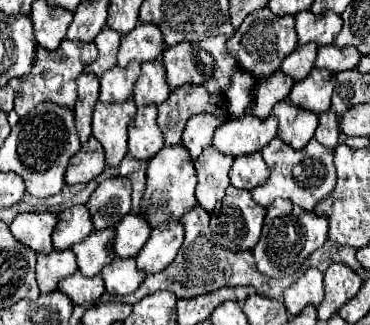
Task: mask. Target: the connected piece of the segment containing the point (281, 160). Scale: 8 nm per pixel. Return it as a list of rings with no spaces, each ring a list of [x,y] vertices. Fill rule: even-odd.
[[[275,138],[261,150],[261,154],[265,158],[267,166],[271,168],[271,174],[269,174],[267,182],[253,188],[251,194],[253,194],[255,202],[259,202],[265,208],[275,198],[285,198],[305,210],[313,210],[315,204],[319,200],[323,200],[335,188],[337,172],[335,172],[335,164],[333,164],[333,150],[325,148],[315,138],[301,150],[293,150],[291,146],[287,146],[279,138]]]

